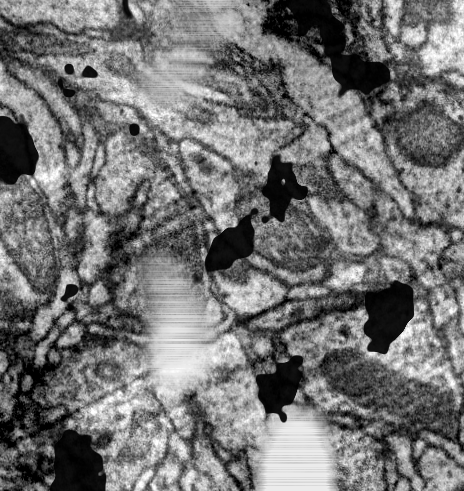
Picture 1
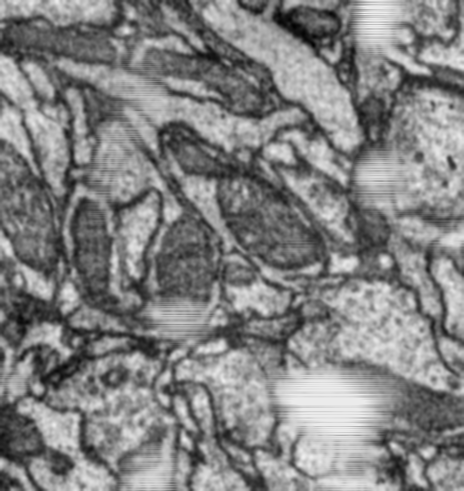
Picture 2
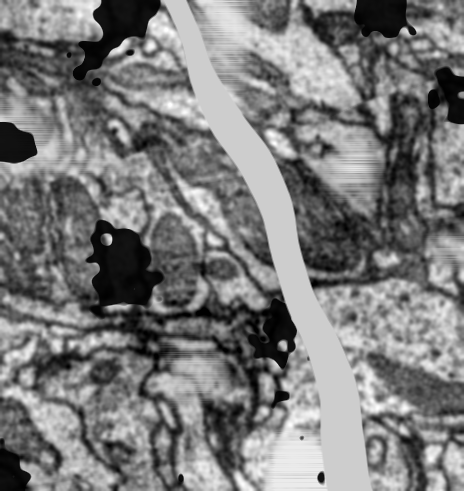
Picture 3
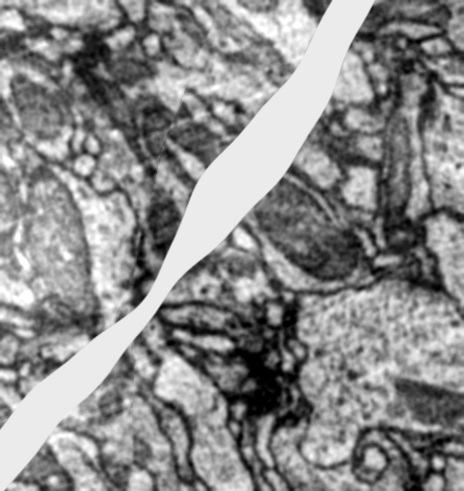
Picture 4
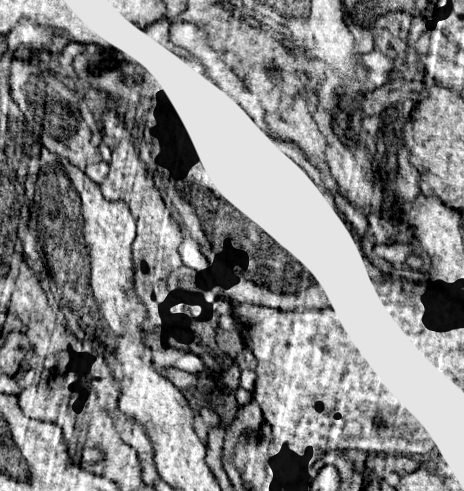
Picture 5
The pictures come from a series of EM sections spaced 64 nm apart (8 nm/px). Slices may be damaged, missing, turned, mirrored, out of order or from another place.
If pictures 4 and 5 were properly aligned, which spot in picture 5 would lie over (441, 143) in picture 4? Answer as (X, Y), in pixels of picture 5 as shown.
(431, 134)

